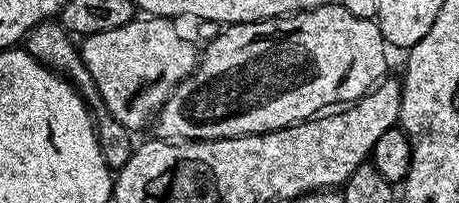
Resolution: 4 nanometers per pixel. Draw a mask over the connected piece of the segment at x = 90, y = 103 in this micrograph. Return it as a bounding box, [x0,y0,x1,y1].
[23,20,135,172]

